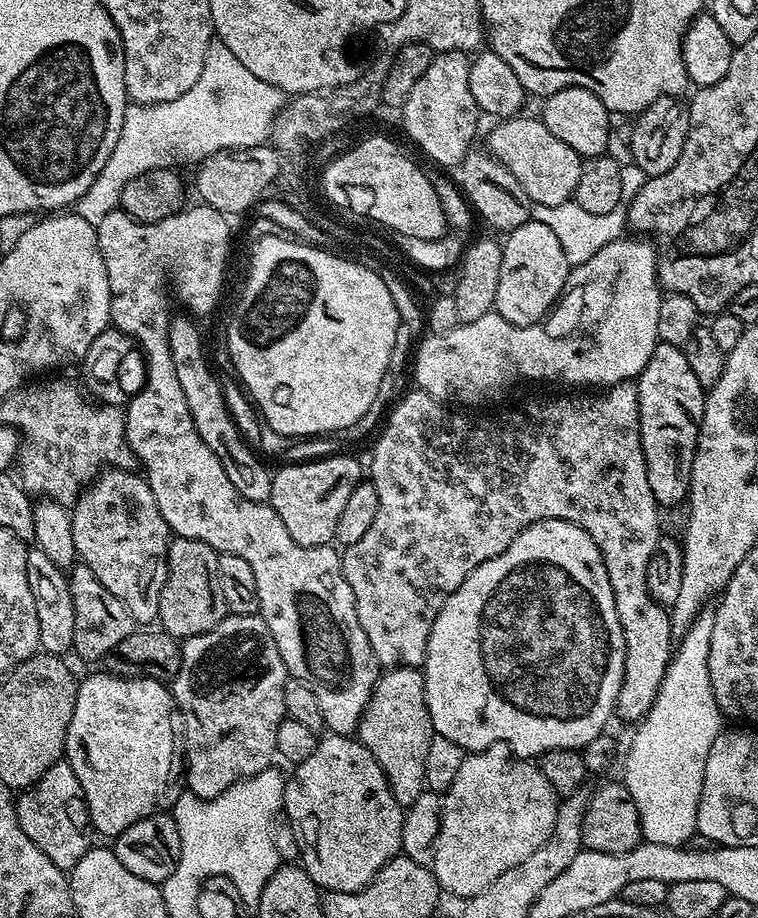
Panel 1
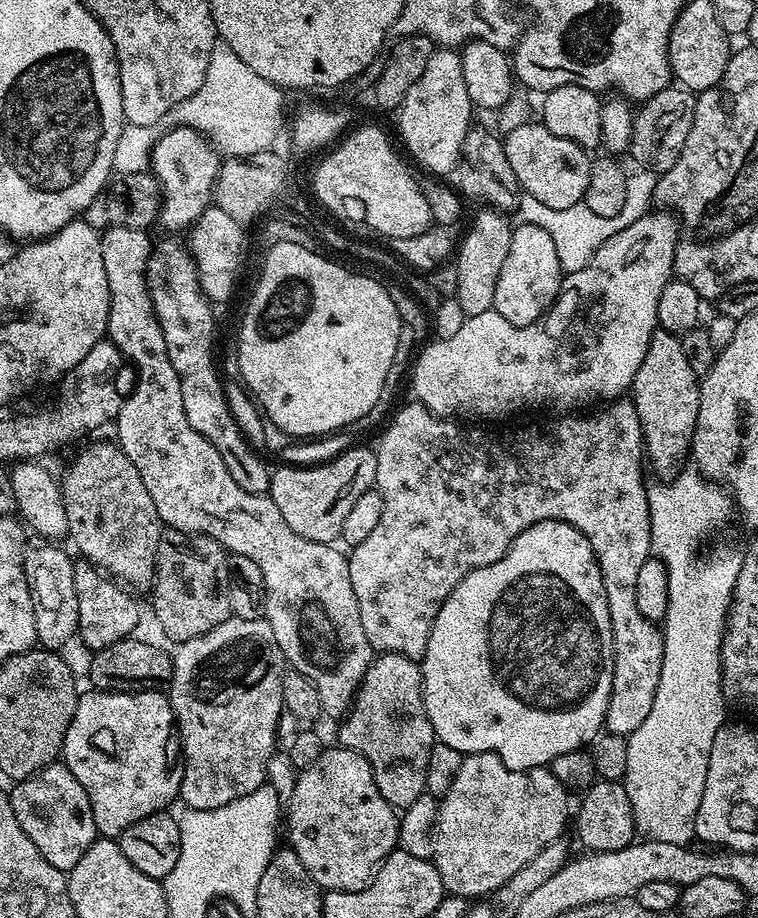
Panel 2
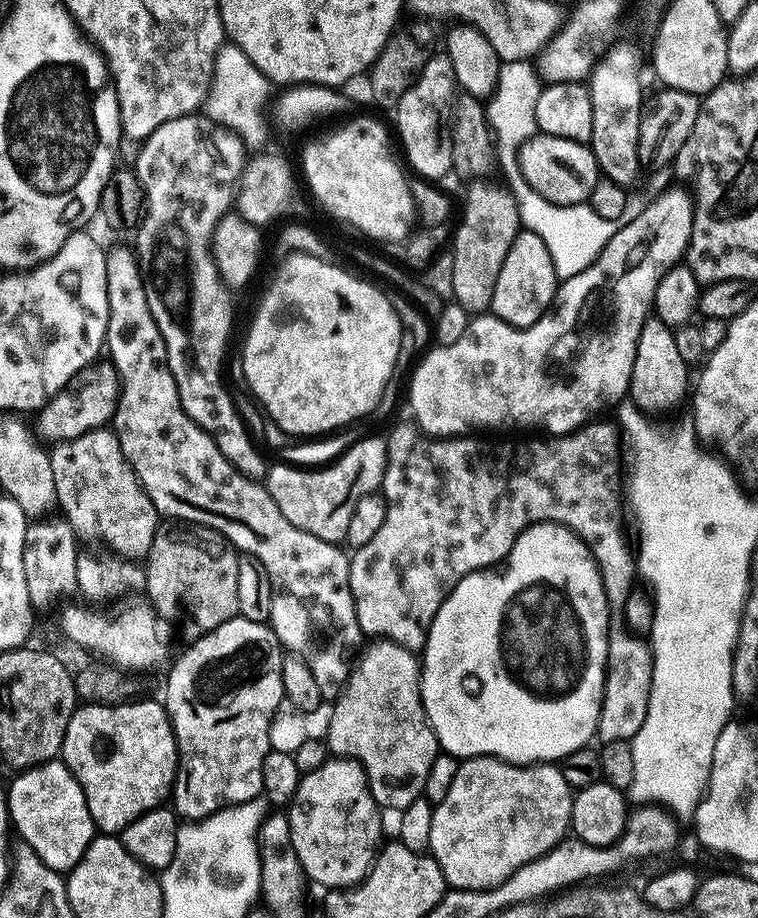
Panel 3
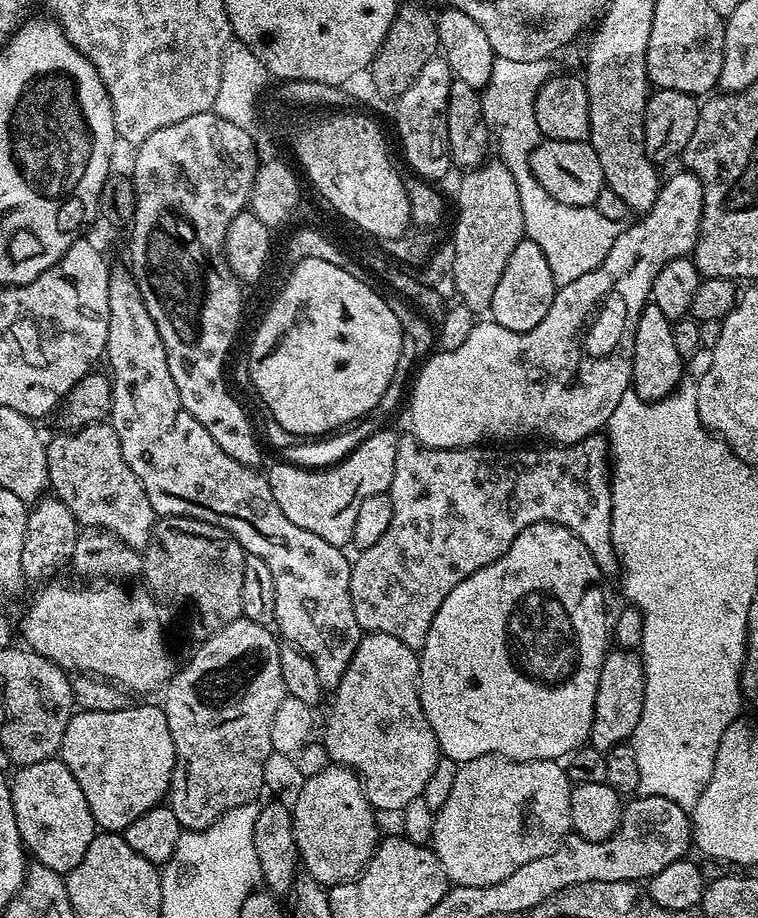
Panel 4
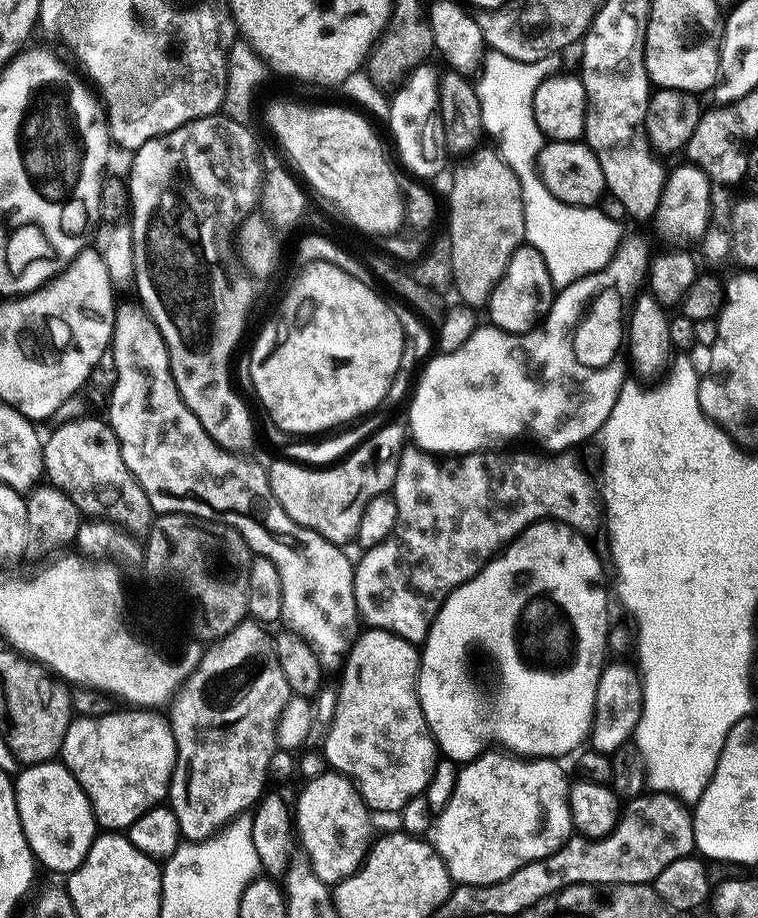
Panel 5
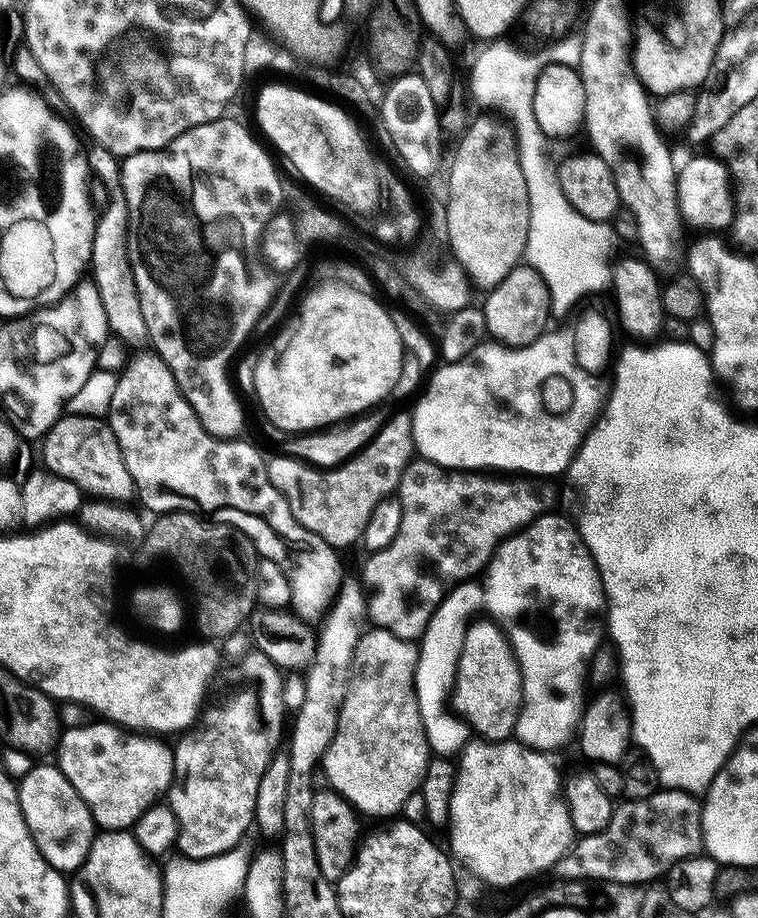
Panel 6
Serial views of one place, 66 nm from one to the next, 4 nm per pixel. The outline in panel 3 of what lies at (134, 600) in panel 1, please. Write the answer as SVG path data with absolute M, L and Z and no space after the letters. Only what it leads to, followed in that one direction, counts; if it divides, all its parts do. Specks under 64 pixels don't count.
M107 427L95 428L92 432L82 434L73 440L63 440L51 449L52 465L54 466L54 482L56 483L56 502L59 511L66 517L68 524L77 537L88 540L101 540L105 549L115 555L133 562L147 557L150 542L154 542L154 534L158 523L158 513L154 502L140 485L130 462L126 462L126 454L122 454L122 446L118 442L115 431Z

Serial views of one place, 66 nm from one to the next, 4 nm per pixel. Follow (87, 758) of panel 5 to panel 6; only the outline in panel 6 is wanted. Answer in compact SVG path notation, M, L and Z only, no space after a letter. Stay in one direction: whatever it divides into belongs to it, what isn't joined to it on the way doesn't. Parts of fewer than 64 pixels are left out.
M111 722L96 723L100 724L64 728L54 749L54 760L86 802L97 829L128 830L171 786L173 749L155 735L125 730Z

